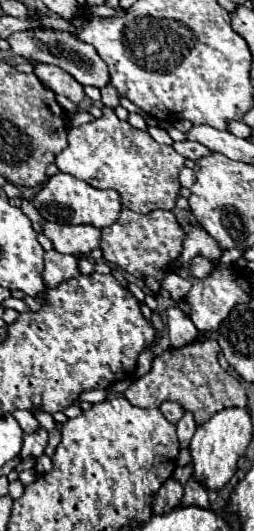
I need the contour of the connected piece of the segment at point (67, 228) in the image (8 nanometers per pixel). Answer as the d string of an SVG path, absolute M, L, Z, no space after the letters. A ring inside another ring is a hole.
M46 222L44 234L52 240L54 248L60 254L78 254L92 252L100 246L100 230L90 224L56 224Z

